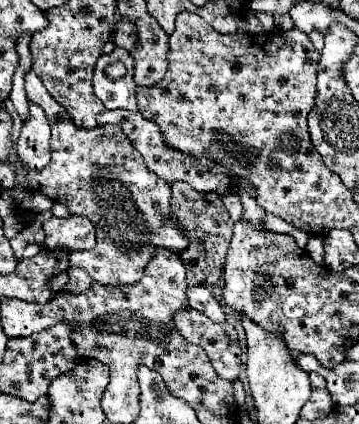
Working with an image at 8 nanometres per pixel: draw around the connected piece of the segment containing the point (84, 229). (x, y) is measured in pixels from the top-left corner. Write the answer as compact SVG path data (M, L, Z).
M70 216L70 218L50 218L44 222L46 246L50 250L90 250L96 244L94 226L84 216Z

